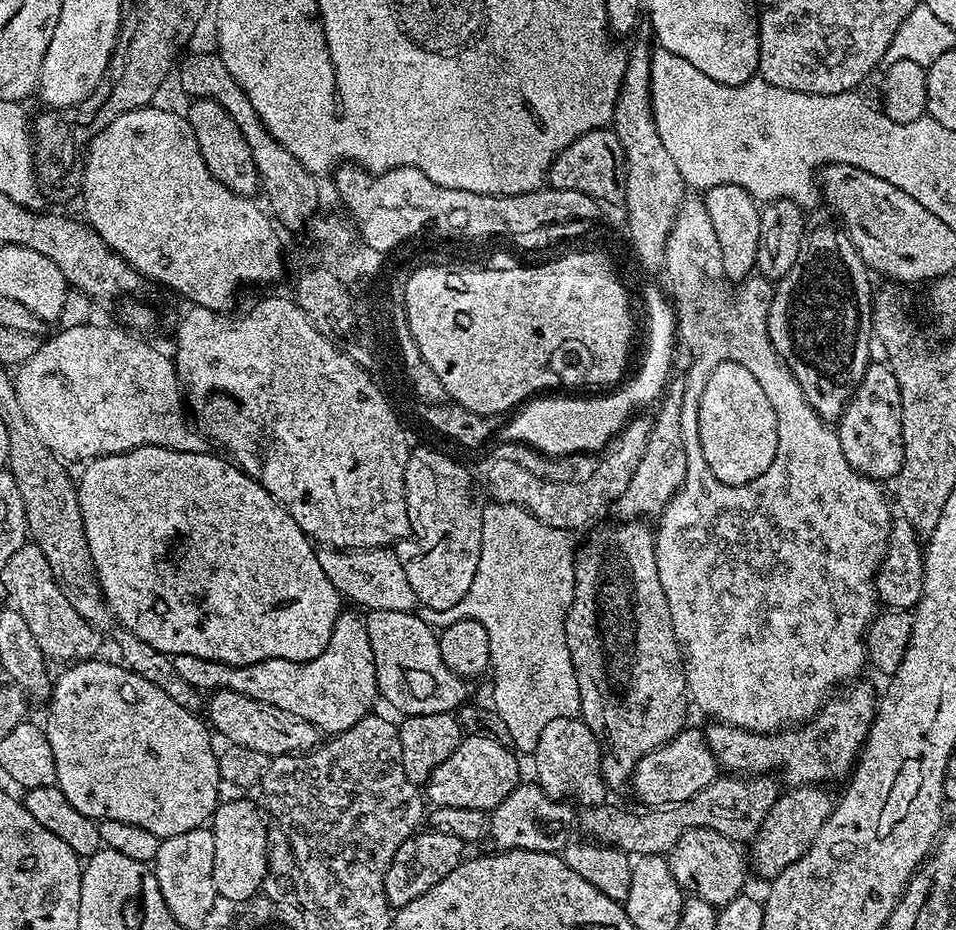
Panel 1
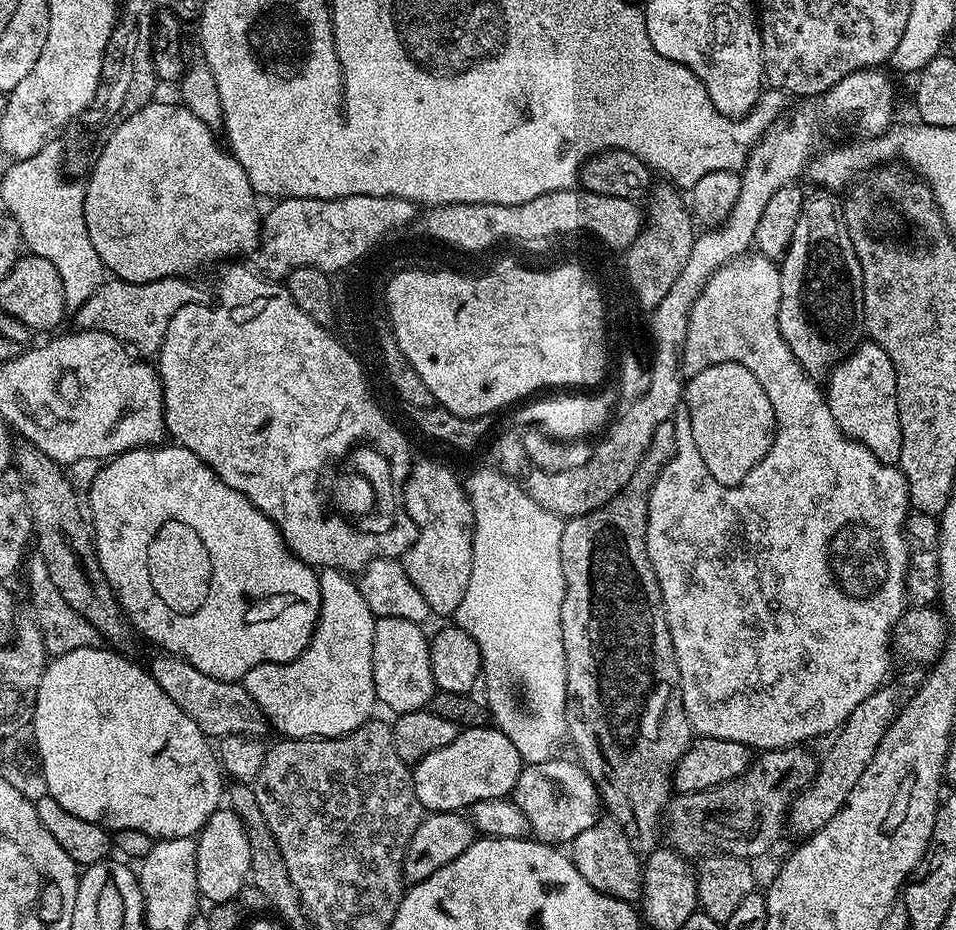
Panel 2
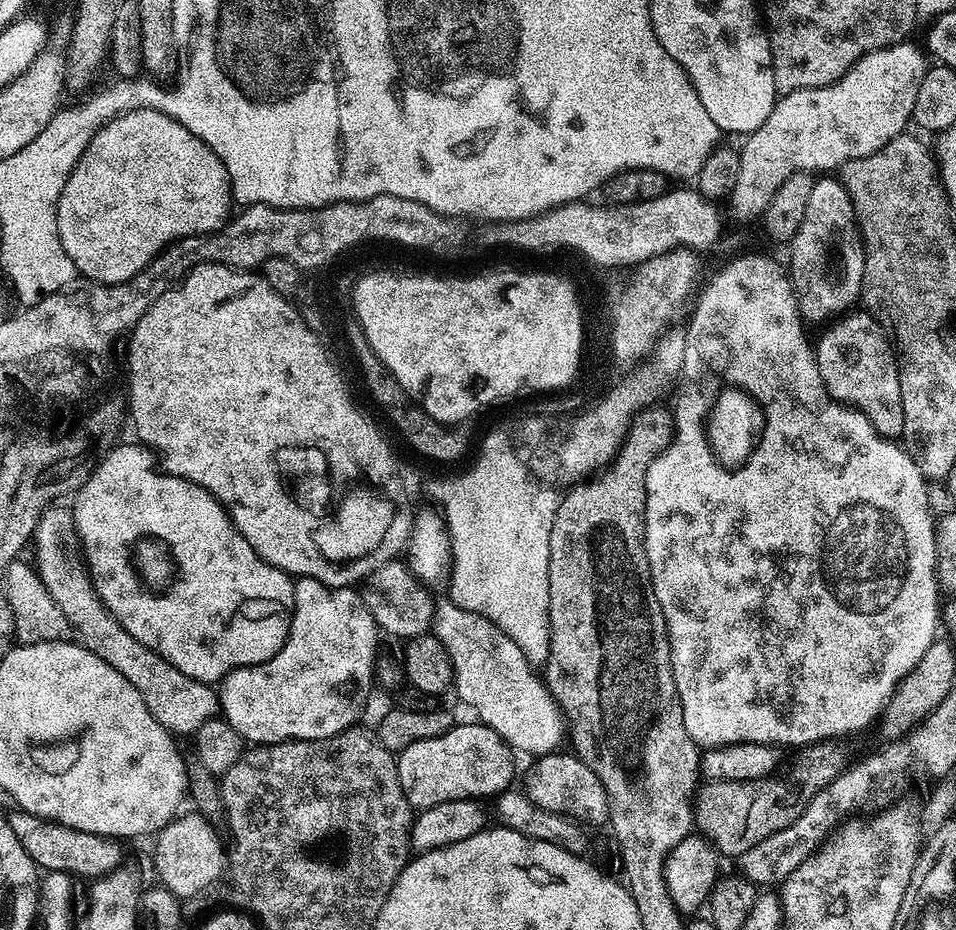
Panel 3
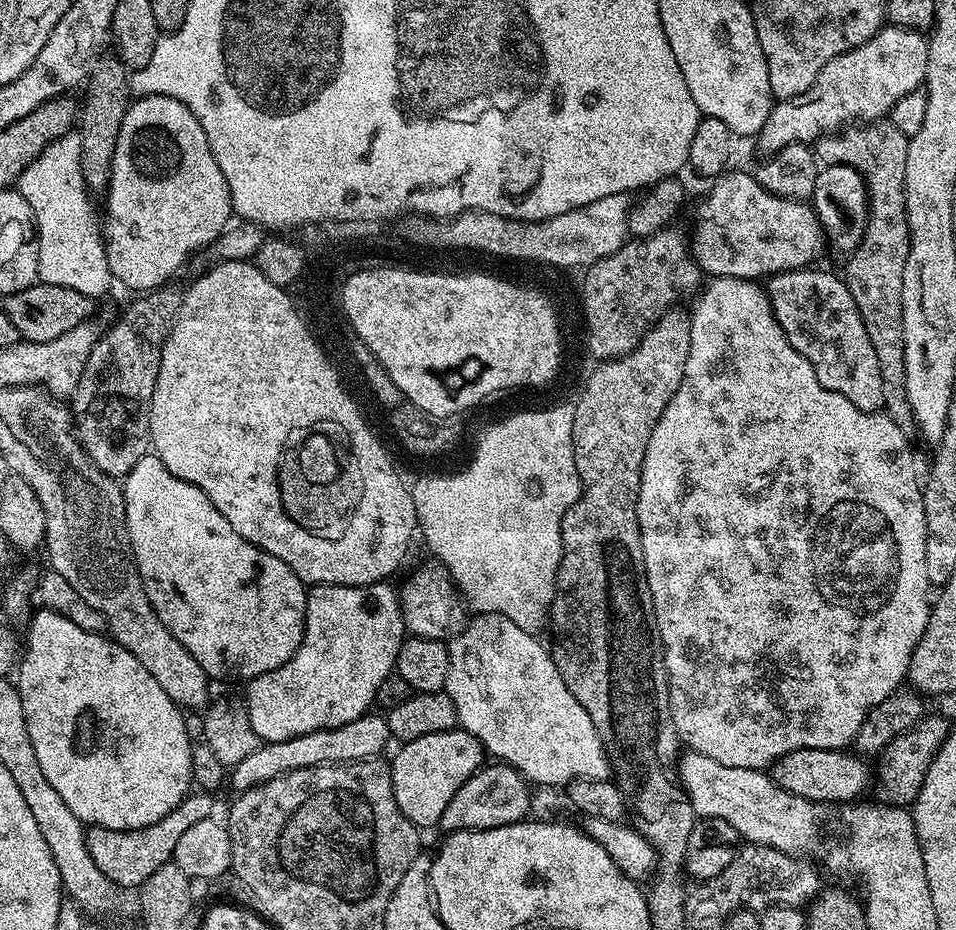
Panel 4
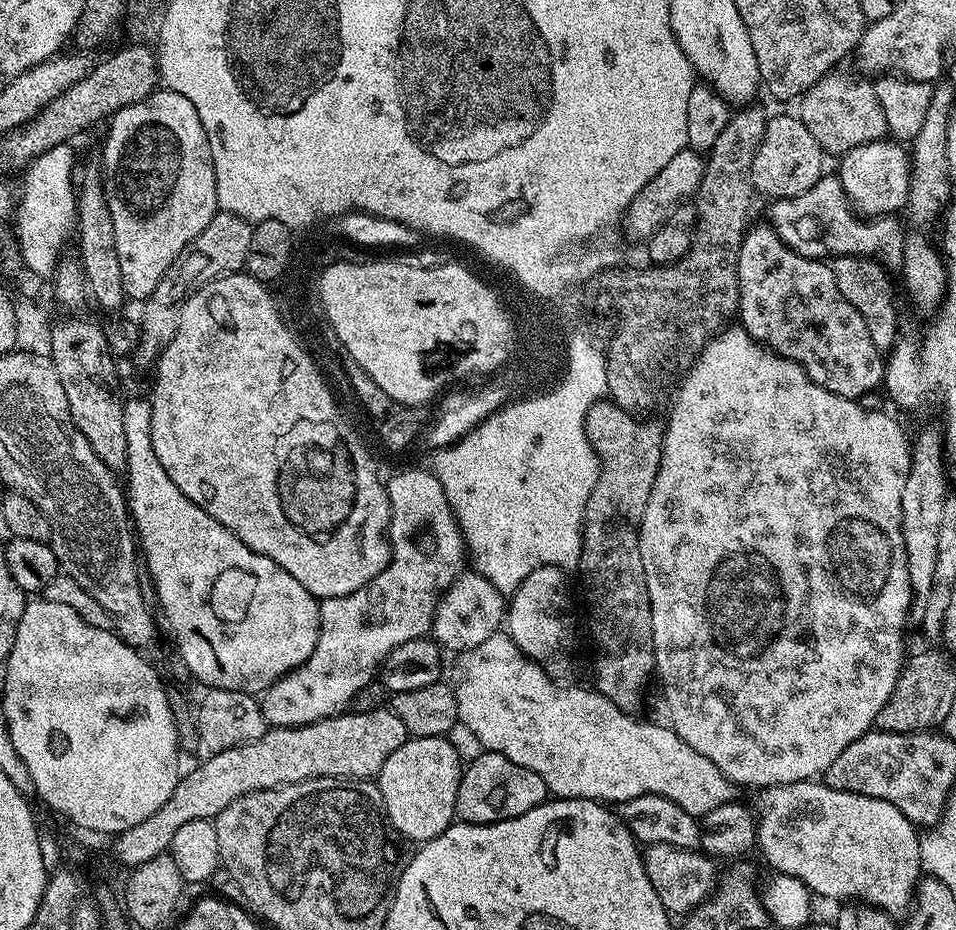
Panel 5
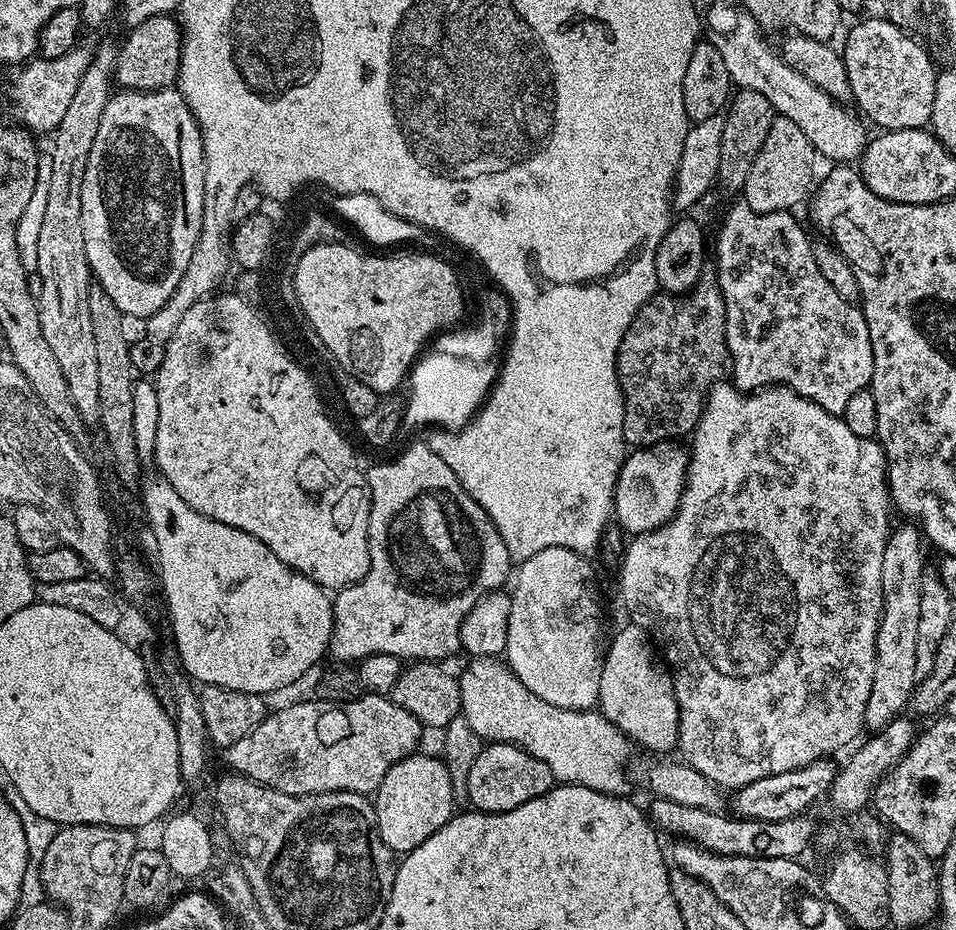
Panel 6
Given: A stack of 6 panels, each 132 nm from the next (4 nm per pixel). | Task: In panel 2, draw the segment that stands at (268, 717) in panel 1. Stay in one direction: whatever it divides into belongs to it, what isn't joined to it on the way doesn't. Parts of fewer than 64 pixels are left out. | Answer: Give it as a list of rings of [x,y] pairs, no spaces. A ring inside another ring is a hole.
[[[156,654],[150,663],[150,671],[154,682],[178,702],[178,706],[198,726],[205,736],[219,738],[230,734],[246,734],[247,736],[263,737],[264,731],[269,731],[270,725],[264,716],[264,711],[256,705],[251,691],[243,683],[230,680],[210,678],[210,674],[202,674],[194,666],[187,664],[180,656],[171,654]]]

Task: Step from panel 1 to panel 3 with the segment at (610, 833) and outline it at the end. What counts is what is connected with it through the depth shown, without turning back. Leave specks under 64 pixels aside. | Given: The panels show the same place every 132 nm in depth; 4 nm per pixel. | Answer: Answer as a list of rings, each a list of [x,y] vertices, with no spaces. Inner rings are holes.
[[[844,738],[819,740],[817,744],[806,744],[799,749],[794,768],[788,781],[769,778],[747,780],[746,782],[722,782],[713,780],[699,789],[694,800],[694,824],[703,835],[716,846],[717,853],[724,852],[732,858],[739,858],[750,846],[758,846],[770,834],[786,830],[802,814],[802,810],[834,778],[841,776],[854,755],[848,749],[849,741]]]

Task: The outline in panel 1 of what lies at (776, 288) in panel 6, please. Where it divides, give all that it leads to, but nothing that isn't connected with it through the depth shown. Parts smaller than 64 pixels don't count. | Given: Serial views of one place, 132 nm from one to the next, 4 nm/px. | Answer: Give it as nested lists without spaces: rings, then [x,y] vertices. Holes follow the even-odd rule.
[[[869,363],[862,382],[856,387],[856,393],[848,400],[844,412],[838,421],[838,435],[842,454],[846,462],[854,471],[862,473],[870,480],[877,482],[891,481],[900,472],[902,458],[904,457],[904,443],[902,442],[902,394],[898,390],[898,378],[894,378],[892,369],[887,363]]]

